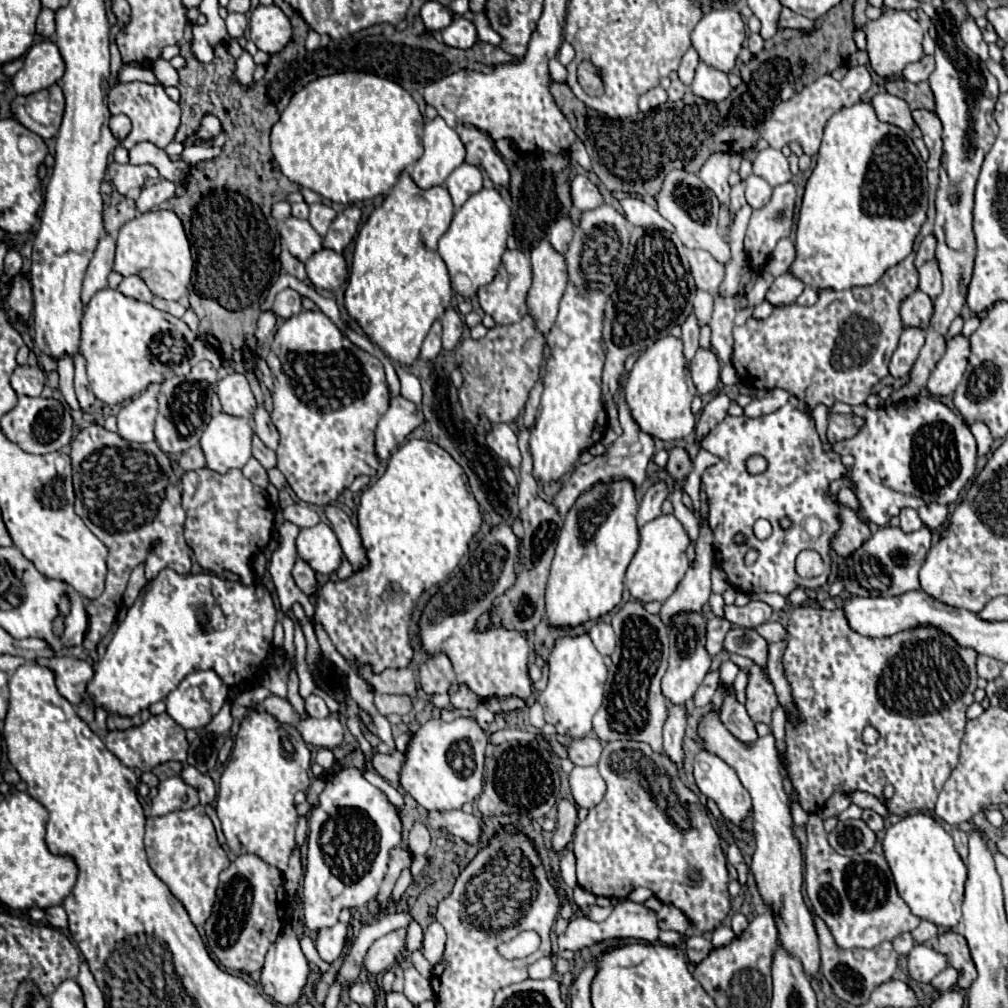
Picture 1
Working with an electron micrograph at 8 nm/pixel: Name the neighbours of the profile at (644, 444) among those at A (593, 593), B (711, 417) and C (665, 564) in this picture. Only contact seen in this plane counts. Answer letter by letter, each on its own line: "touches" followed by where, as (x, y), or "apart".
A: touches (603, 484)
B: apart
C: apart

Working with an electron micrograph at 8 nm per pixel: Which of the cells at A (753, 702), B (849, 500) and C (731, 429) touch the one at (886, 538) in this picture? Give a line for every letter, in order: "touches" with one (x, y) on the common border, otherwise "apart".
A: apart
B: apart
C: touches (832, 567)

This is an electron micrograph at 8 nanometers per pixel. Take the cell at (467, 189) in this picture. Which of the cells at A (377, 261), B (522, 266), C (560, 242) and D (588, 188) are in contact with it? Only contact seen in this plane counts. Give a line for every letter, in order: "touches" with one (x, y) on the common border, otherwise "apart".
A: touches (450, 196)
B: apart
C: apart
D: apart

